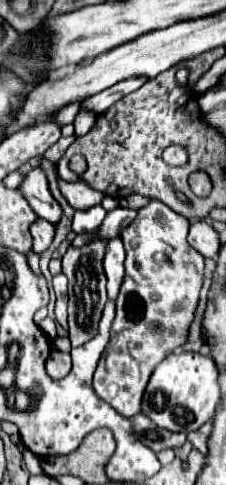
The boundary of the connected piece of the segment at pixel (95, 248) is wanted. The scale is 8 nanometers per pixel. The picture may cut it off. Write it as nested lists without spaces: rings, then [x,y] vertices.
[[[96,238],[80,248],[68,246],[64,258],[62,258],[62,272],[68,278],[68,332],[72,346],[82,346],[90,338],[96,336],[98,332],[98,322],[104,310],[104,304],[108,302],[106,298],[106,276],[102,268],[104,252],[106,252],[106,238]]]

